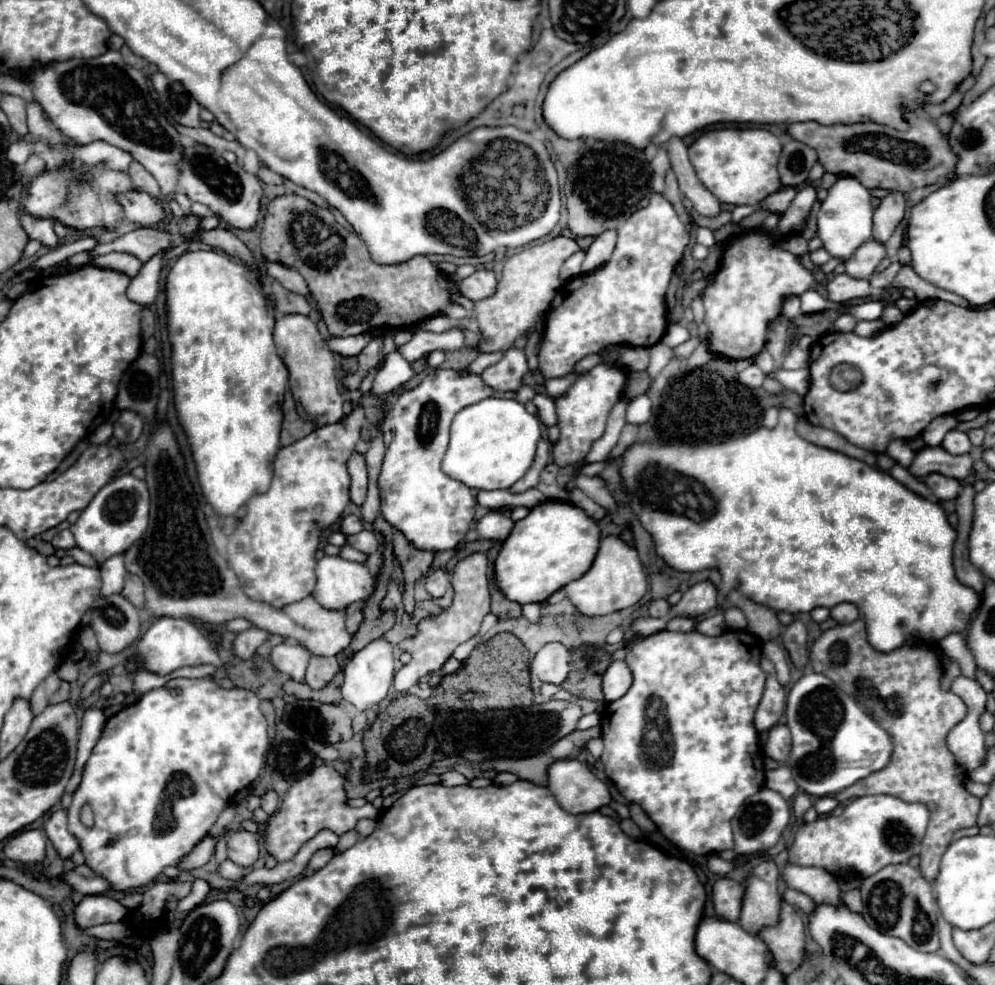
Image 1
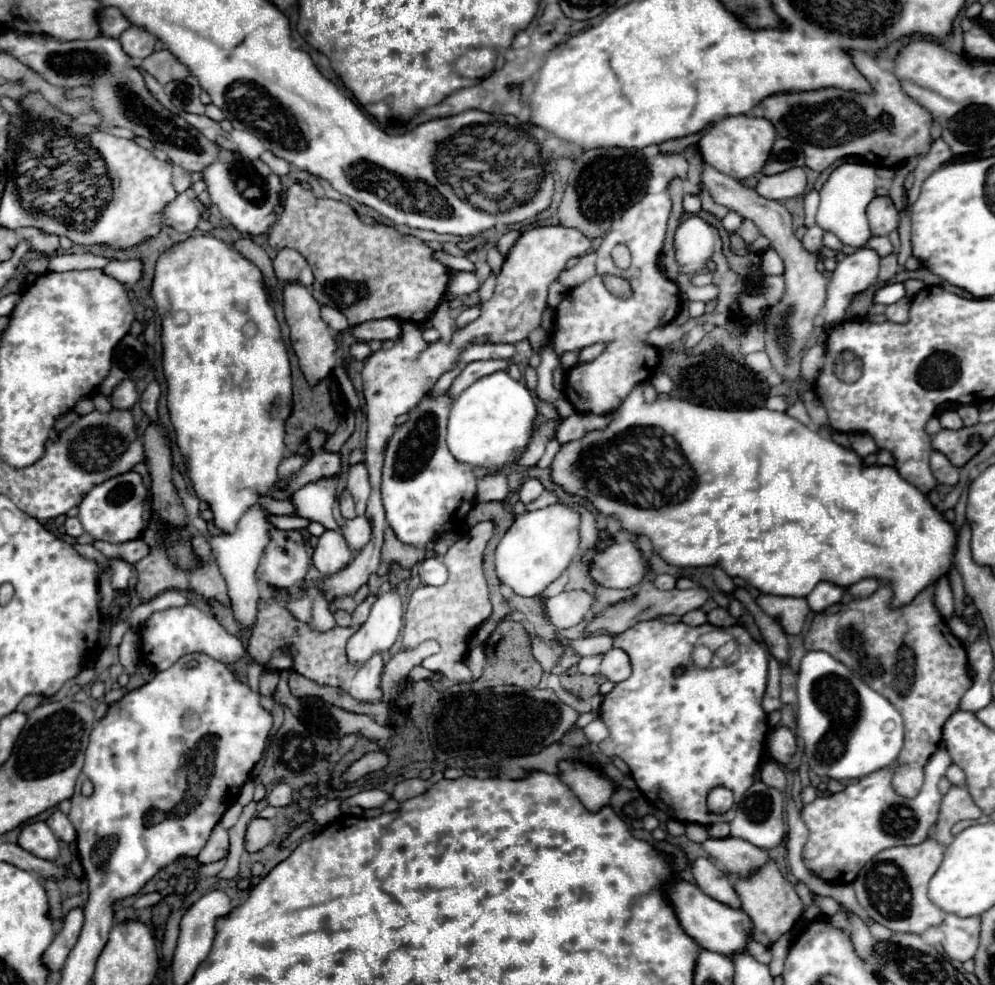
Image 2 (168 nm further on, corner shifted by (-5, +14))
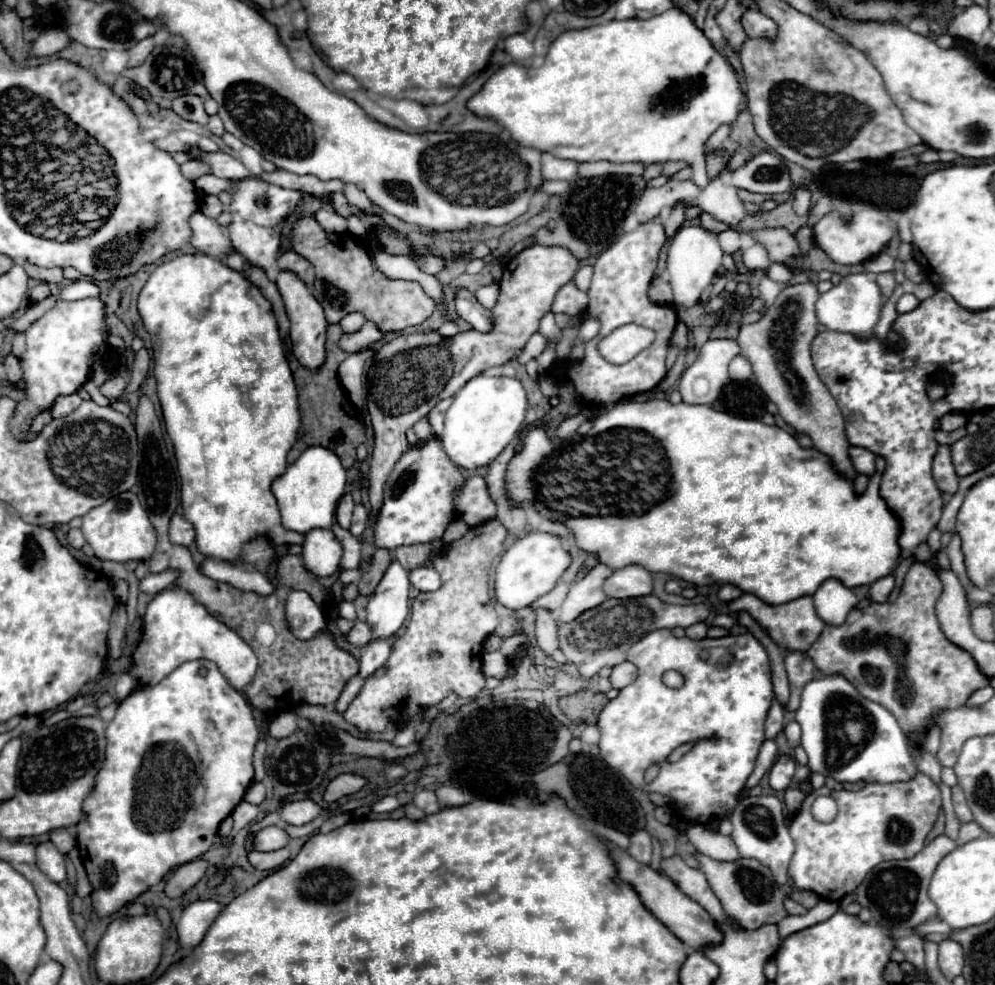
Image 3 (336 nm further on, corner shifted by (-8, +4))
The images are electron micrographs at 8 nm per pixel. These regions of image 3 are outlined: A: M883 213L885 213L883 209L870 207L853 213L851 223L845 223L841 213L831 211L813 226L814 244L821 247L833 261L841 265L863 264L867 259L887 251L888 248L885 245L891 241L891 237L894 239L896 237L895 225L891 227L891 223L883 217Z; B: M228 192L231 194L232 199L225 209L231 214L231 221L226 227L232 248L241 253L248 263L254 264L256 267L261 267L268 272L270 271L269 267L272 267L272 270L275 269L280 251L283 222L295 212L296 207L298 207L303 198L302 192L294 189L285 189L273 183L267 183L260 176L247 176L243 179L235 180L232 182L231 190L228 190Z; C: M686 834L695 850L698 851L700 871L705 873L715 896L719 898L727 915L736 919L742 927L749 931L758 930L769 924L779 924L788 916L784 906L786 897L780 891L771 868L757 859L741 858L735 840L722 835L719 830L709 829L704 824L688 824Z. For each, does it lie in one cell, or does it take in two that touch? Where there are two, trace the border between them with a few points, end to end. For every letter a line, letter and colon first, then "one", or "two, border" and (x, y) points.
A: one
B: one
C: two, border (698, 854), (705, 854), (720, 861), (733, 861), (742, 858)

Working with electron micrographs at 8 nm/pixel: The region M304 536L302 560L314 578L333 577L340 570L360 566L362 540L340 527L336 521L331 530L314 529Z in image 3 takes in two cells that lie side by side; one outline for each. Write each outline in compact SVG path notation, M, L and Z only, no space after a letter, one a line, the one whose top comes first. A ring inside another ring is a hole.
M335 521L331 527L332 533L334 533L339 543L343 547L343 557L340 563L340 570L351 570L360 566L360 559L362 555L362 548L360 537L355 537L351 534L351 531L343 529Z
M314 529L304 534L302 560L314 578L333 577L340 572L343 547L330 529Z

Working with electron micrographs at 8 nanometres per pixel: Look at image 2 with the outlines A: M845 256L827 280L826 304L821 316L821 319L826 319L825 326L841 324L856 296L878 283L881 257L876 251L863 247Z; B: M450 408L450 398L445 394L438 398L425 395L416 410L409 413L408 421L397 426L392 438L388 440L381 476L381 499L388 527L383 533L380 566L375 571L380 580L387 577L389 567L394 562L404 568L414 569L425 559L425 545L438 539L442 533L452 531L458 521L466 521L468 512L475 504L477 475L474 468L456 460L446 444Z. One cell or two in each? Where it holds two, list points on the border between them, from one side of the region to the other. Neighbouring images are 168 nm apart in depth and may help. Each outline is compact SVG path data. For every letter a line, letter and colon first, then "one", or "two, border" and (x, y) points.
A: one
B: two, border (388, 526), (405, 544), (423, 548)

